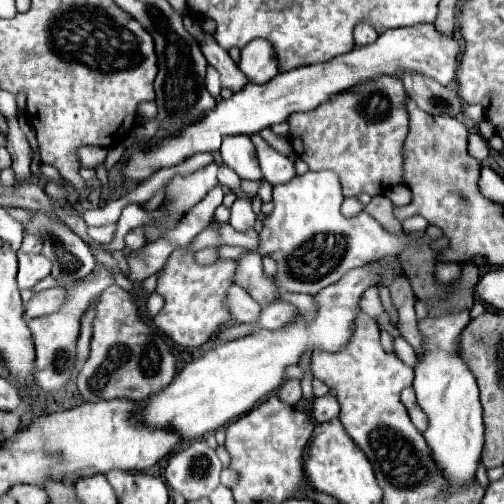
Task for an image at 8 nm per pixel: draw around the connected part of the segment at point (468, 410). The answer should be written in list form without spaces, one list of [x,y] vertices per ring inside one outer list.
[[[461,310],[443,316],[425,316],[417,324],[419,332],[425,332],[425,340],[429,340],[429,352],[417,360],[413,380],[417,402],[429,416],[429,428],[423,436],[429,448],[433,448],[435,462],[441,466],[445,476],[449,476],[449,482],[455,488],[469,484],[475,478],[483,448],[483,418],[477,382],[473,380],[469,368],[465,368],[465,364],[453,356],[453,344],[457,344],[457,336],[461,336],[465,324],[469,322],[469,310]]]

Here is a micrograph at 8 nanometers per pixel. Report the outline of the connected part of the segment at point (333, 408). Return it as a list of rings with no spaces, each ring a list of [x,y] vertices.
[[[327,394],[327,396],[321,396],[321,398],[313,398],[313,410],[311,410],[311,416],[317,424],[321,422],[329,422],[333,418],[339,416],[339,402],[335,396]]]

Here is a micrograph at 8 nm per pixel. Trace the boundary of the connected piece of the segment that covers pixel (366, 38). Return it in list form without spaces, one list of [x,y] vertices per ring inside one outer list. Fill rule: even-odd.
[[[357,24],[355,28],[355,46],[365,46],[365,44],[373,44],[377,40],[377,30],[373,28],[373,24]]]

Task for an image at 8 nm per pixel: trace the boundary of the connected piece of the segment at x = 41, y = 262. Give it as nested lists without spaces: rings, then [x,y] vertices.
[[[17,252],[19,258],[19,274],[17,274],[17,284],[19,290],[31,290],[39,280],[49,276],[51,272],[51,262],[43,254],[23,254]]]

